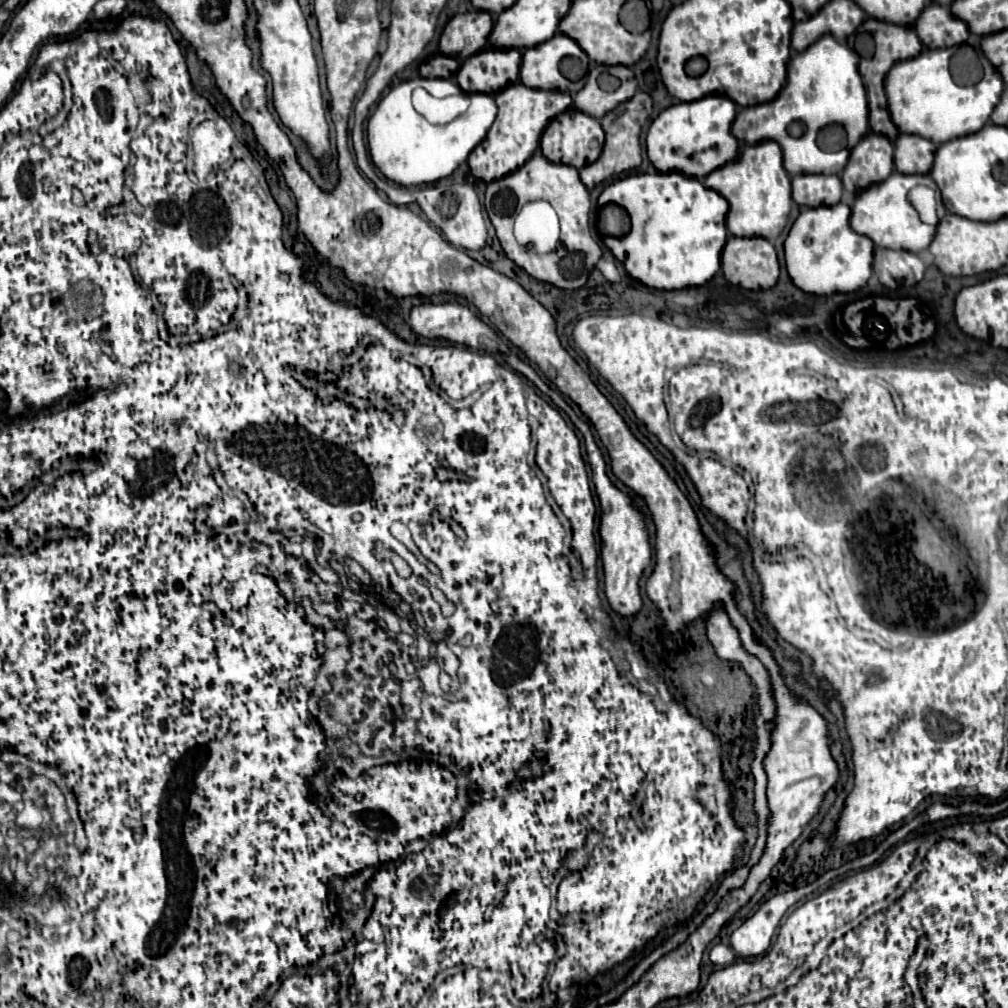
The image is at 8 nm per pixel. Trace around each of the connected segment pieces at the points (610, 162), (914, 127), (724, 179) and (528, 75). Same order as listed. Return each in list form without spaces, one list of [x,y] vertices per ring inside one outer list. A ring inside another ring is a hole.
[[[638,91],[636,97],[632,97],[632,101],[626,101],[624,105],[618,105],[612,113],[606,113],[600,119],[600,125],[606,133],[606,143],[602,149],[602,155],[598,157],[598,161],[594,161],[592,165],[586,165],[584,169],[580,169],[580,179],[588,189],[594,189],[598,183],[606,181],[608,177],[626,173],[630,169],[636,169],[642,163],[642,149],[640,149],[640,133],[644,123],[650,119],[652,113],[652,99],[648,93]]]
[[[972,39],[972,43],[962,43],[948,49],[924,49],[920,57],[898,61],[888,71],[884,89],[888,97],[888,111],[900,133],[920,135],[940,145],[982,129],[990,119],[990,107],[994,109],[996,101],[1000,101],[1004,81],[996,67],[982,55],[978,39]],[[980,67],[984,67],[984,77],[980,75]]]
[[[764,141],[764,145],[742,145],[736,161],[712,171],[704,185],[718,191],[730,203],[730,213],[726,219],[728,231],[736,237],[764,237],[768,241],[776,239],[786,227],[788,213],[792,207],[790,175],[782,165],[780,145],[774,141]]]
[[[556,33],[552,41],[544,41],[544,45],[536,45],[522,55],[520,79],[522,85],[532,89],[546,89],[546,91],[562,91],[568,95],[576,95],[584,87],[584,79],[588,75],[588,55],[582,47],[564,33]]]

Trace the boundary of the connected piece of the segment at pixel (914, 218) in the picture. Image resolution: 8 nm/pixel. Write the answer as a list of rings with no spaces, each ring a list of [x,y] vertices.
[[[892,173],[888,181],[882,181],[880,185],[872,185],[872,189],[866,189],[856,197],[856,203],[852,207],[852,229],[860,235],[866,235],[874,241],[878,247],[886,249],[904,249],[910,253],[920,253],[928,249],[928,245],[934,239],[936,225],[926,225],[918,219],[918,213],[912,209],[908,201],[908,191],[916,185],[926,185],[938,191],[936,183],[930,175],[902,175]]]

